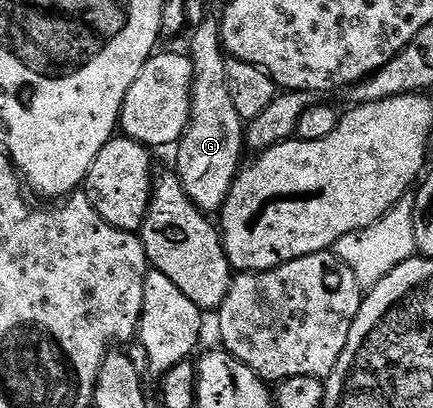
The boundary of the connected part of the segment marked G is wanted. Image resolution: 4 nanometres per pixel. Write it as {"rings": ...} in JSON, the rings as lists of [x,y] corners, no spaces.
{"rings":[[[206,19],[194,26],[192,33],[195,34],[191,37],[189,56],[195,68],[195,74],[191,79],[191,118],[187,124],[187,130],[183,132],[183,137],[177,142],[177,148],[174,150],[176,153],[173,169],[178,173],[185,195],[191,200],[192,205],[200,213],[215,215],[222,210],[231,190],[231,184],[239,174],[241,162],[244,160],[242,157],[243,153],[245,154],[245,122],[241,119],[241,115],[237,115],[233,107],[233,99],[229,96],[229,87],[225,83],[227,57],[221,40],[220,22]]]}

